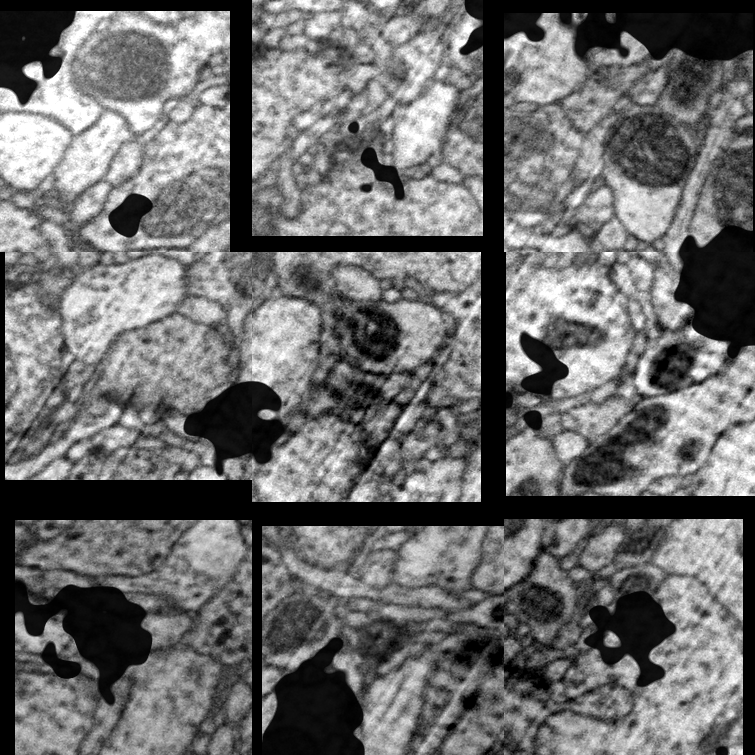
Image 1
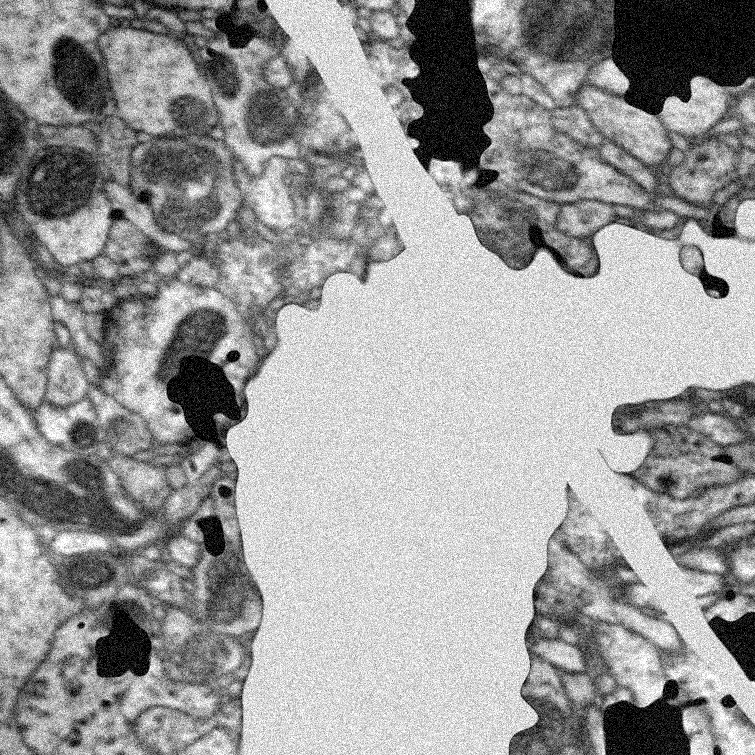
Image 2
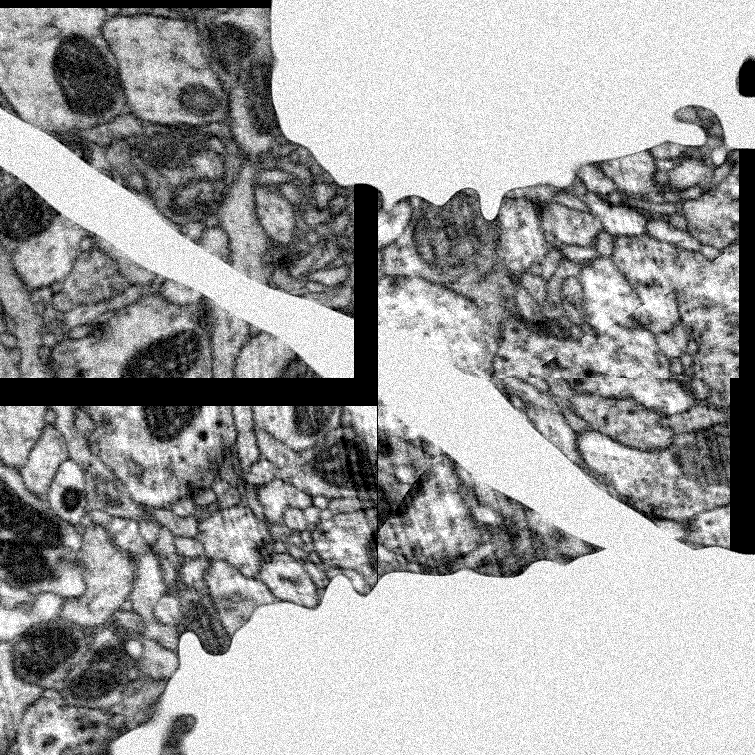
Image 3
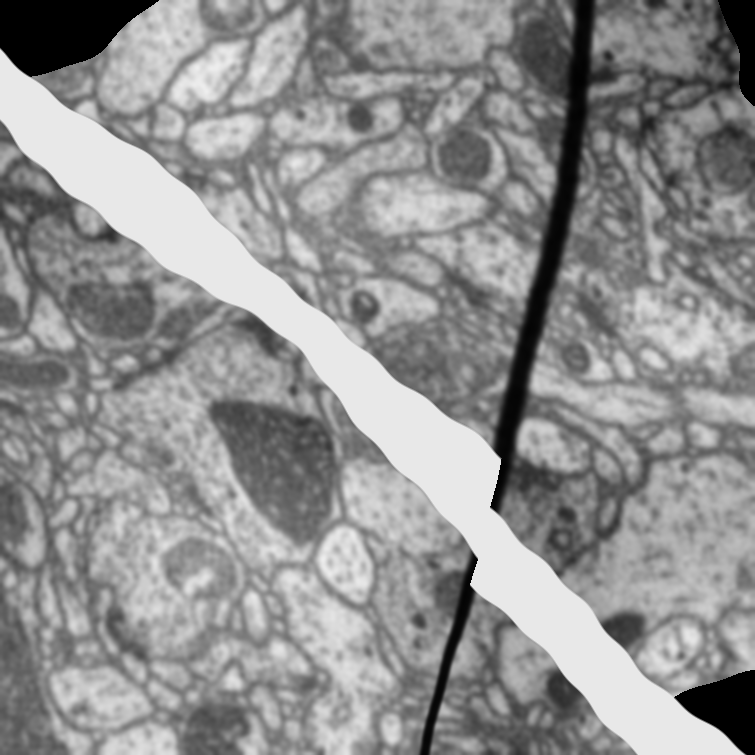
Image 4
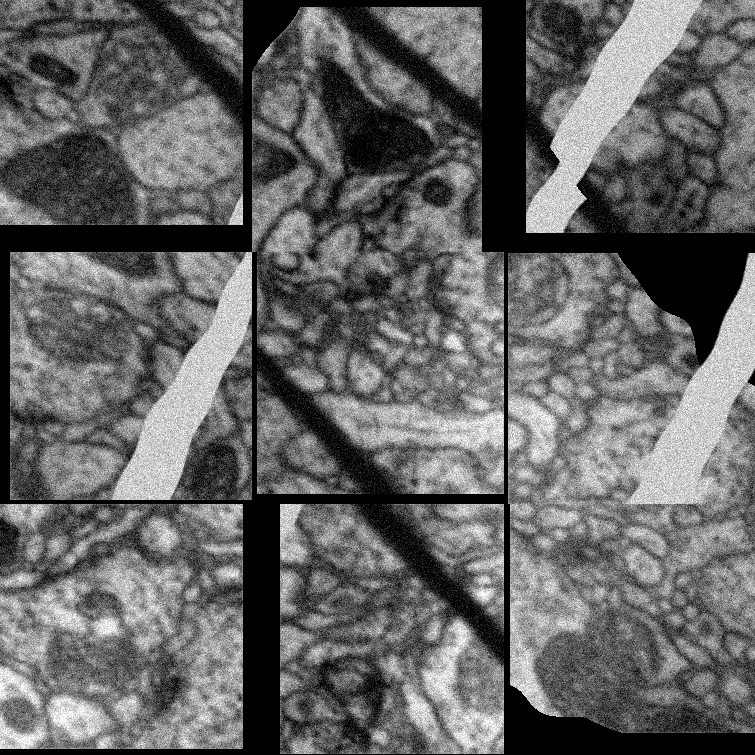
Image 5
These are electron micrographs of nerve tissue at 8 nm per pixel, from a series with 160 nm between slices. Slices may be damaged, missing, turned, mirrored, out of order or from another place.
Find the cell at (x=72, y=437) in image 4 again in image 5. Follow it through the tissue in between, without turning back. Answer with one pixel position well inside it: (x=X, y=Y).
(x=646, y=569)

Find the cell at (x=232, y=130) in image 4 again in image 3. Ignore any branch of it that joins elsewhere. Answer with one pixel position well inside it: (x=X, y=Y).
(x=41, y=468)

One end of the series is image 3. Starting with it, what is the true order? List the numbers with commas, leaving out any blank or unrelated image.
3, 2, 1, 5, 4

